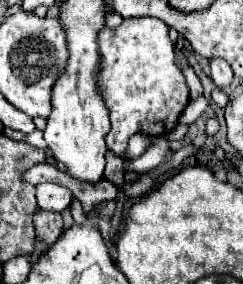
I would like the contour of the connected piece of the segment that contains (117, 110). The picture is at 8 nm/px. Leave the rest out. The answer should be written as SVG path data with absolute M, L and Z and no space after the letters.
M130 17L116 29L100 31L100 91L110 107L112 129L106 135L106 145L118 157L126 151L128 139L134 133L166 135L176 127L176 121L188 105L186 79L174 63L174 45L168 39L166 23L156 17Z

